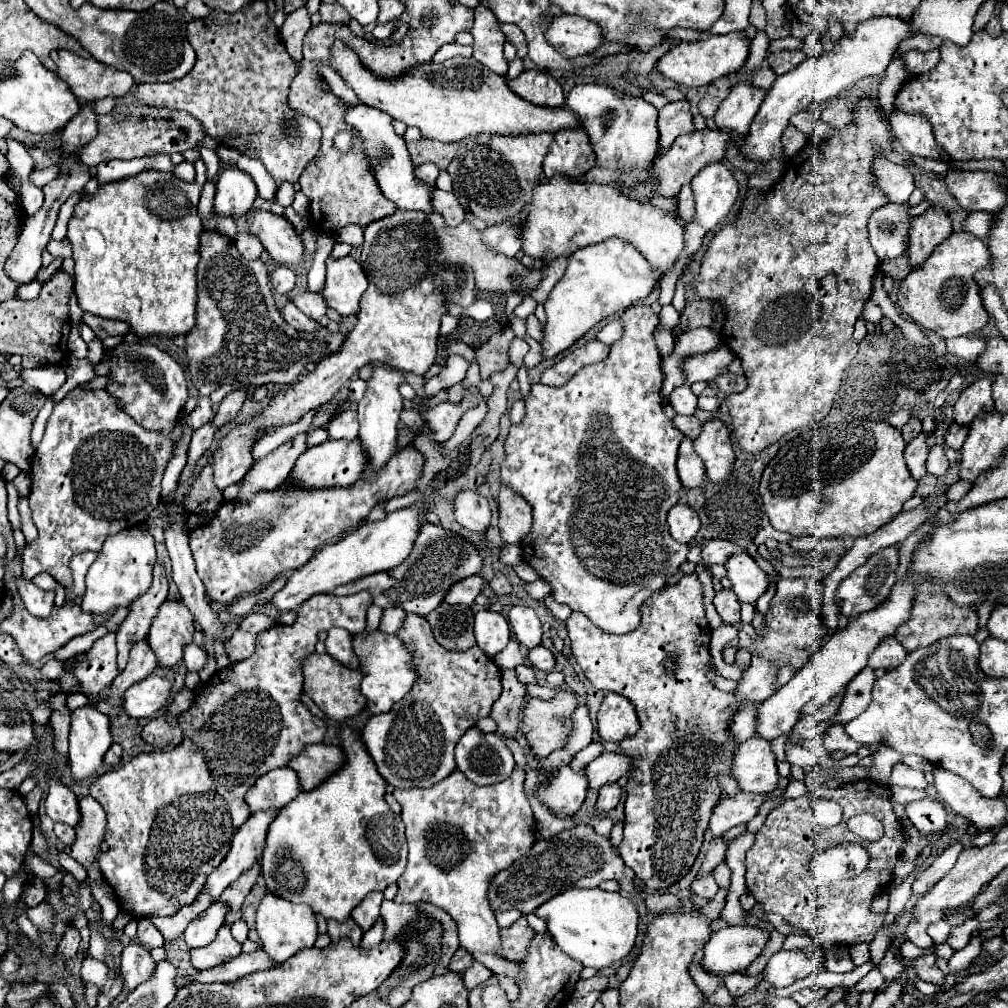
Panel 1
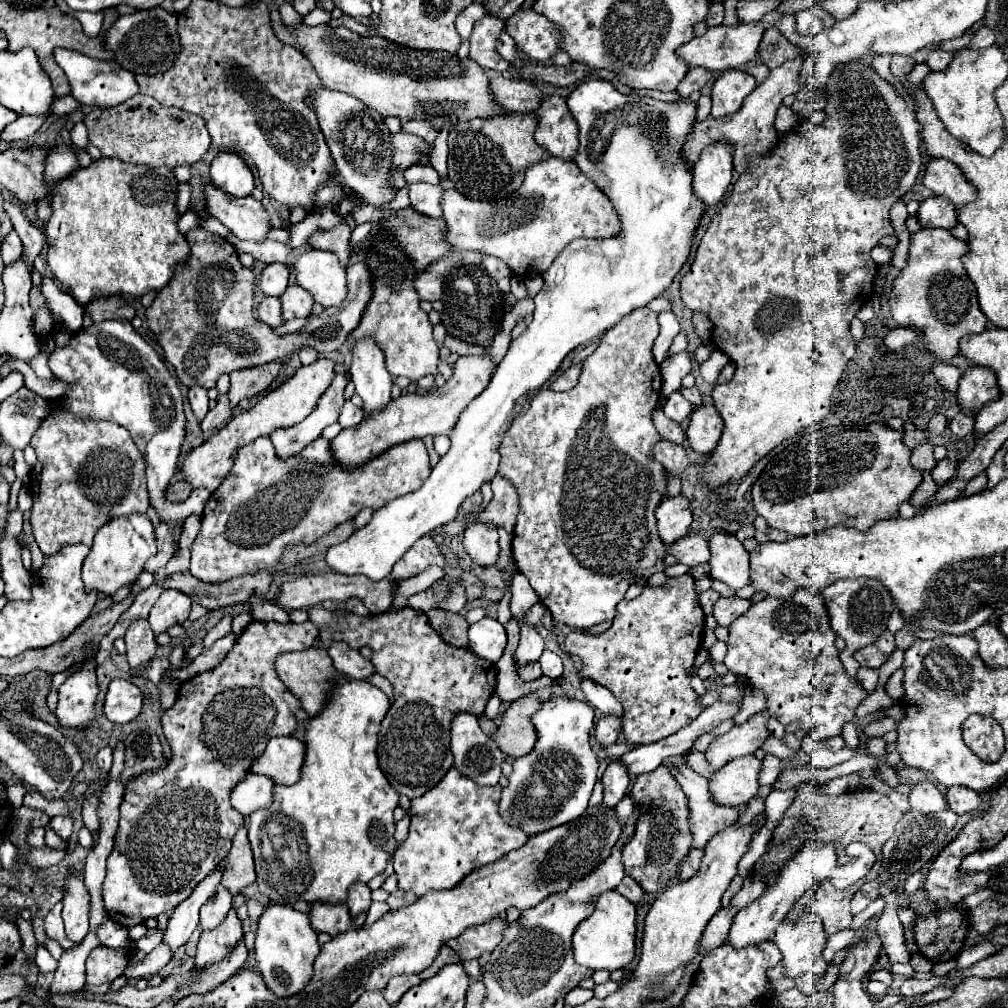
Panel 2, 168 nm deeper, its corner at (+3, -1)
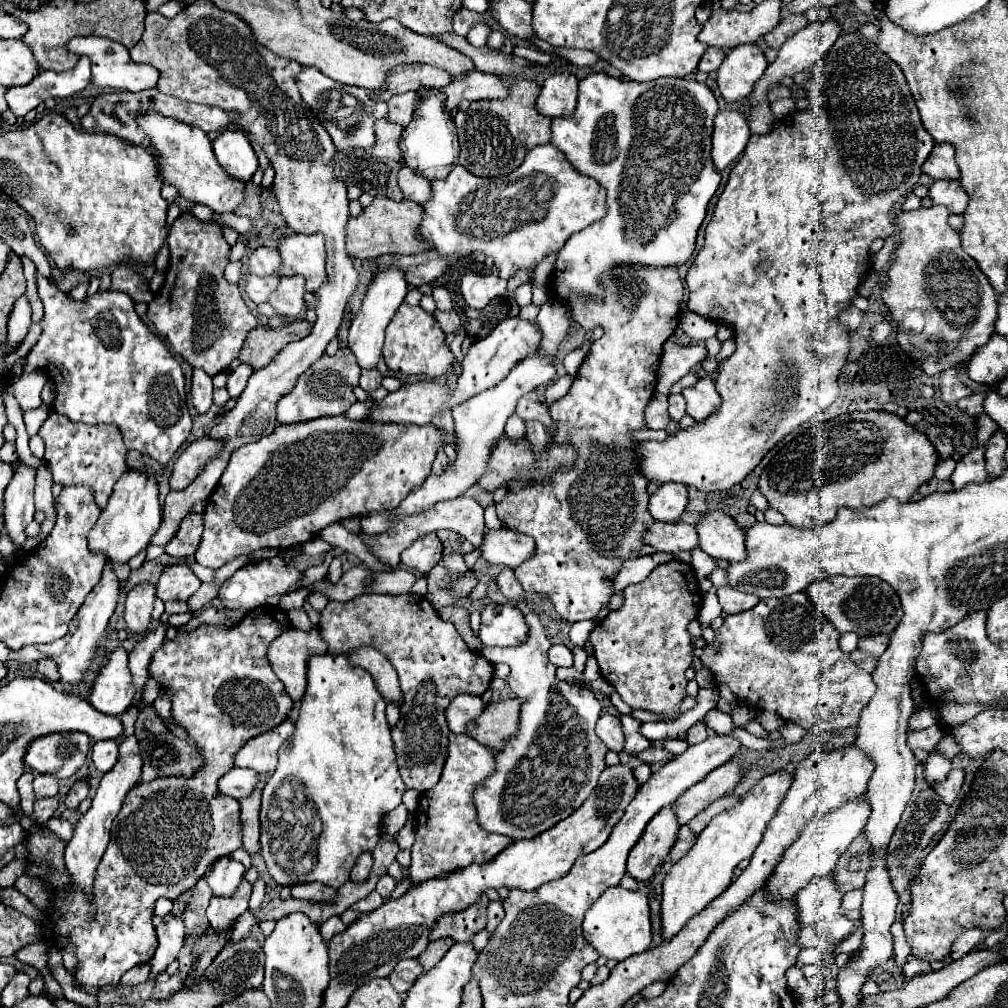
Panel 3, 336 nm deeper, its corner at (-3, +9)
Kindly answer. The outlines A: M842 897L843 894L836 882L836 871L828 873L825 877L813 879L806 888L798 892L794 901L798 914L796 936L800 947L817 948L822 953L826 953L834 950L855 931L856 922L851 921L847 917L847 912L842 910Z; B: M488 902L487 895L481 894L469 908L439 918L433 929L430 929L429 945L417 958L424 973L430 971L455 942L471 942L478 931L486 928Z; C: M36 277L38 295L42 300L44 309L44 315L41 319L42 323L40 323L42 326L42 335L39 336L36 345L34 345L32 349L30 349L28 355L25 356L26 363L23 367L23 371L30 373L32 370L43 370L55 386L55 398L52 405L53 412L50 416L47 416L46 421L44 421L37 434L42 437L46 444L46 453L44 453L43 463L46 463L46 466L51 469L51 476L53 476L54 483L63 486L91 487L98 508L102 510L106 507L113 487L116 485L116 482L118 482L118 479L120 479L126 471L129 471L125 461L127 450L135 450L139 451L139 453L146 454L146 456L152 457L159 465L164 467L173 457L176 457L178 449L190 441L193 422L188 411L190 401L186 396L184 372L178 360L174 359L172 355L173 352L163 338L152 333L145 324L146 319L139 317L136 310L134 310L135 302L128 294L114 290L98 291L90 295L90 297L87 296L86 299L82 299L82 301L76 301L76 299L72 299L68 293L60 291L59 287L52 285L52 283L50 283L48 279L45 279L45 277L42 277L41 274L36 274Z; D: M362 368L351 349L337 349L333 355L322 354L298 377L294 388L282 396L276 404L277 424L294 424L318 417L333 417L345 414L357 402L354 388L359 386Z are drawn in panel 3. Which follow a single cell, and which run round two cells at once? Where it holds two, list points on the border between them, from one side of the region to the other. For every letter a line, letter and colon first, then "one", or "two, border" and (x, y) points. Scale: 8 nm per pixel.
A: one
B: two, border (429, 941), (444, 936), (450, 936), (455, 941)
C: two, border (53, 412), (87, 424), (113, 424), (119, 430), (127, 449)
D: one

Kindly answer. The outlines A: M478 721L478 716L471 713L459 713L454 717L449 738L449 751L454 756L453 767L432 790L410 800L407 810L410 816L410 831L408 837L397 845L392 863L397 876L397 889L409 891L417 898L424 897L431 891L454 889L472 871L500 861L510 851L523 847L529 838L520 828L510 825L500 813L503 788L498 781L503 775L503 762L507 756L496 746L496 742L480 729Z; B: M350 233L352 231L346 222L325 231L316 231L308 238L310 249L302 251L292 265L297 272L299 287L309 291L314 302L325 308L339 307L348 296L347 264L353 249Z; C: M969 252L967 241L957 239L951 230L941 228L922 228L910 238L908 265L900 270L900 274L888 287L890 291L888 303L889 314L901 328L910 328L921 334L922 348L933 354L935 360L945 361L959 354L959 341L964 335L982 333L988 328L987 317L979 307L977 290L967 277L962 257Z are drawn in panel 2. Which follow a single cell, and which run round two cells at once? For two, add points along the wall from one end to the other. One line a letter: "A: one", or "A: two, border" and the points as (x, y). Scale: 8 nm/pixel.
A: two, border (453, 767), (481, 786), (497, 784)
B: two, border (310, 248), (317, 247), (323, 250), (330, 250), (339, 259), (340, 263), (346, 266)
C: one

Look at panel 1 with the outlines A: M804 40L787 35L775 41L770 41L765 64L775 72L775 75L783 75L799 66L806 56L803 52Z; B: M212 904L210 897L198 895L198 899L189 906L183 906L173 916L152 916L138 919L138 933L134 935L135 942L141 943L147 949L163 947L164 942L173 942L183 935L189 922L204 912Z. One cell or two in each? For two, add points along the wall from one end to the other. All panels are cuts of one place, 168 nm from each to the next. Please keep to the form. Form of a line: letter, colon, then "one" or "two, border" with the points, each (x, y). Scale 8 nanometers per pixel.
A: two, border (801, 49), (781, 48), (769, 50)
B: two, border (150, 918), (150, 921), (165, 941)

